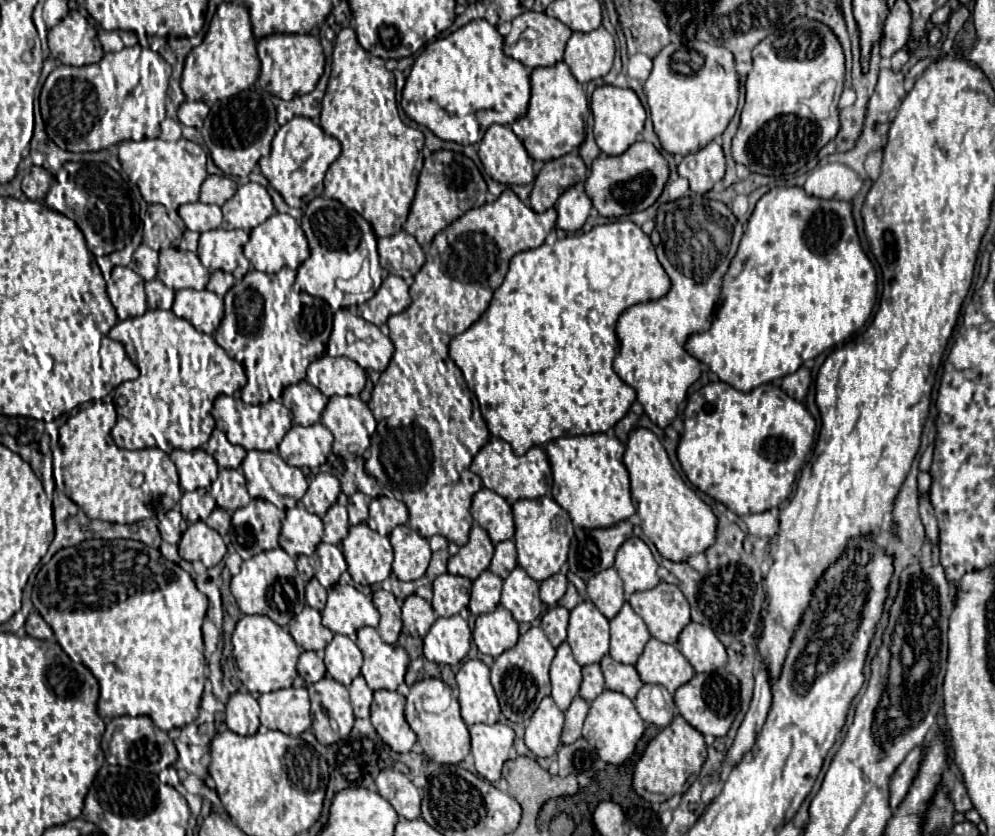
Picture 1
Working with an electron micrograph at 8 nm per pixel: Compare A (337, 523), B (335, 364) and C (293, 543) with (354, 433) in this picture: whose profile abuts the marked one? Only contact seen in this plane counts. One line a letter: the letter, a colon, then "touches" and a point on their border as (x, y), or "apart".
A: apart
B: touches (344, 395)
C: apart

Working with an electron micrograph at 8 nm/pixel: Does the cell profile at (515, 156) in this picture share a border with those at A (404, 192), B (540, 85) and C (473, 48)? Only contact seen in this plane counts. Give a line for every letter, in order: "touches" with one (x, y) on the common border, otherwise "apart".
A: apart
B: touches (528, 153)
C: touches (492, 125)

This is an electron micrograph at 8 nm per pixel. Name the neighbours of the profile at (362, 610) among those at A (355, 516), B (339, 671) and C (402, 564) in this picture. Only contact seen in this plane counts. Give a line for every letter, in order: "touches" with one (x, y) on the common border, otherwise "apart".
A: apart
B: touches (346, 635)
C: apart

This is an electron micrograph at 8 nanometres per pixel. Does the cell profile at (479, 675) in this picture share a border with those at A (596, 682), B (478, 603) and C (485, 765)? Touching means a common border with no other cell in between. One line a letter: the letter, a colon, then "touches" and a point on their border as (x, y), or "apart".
A: apart
B: apart
C: touches (484, 723)

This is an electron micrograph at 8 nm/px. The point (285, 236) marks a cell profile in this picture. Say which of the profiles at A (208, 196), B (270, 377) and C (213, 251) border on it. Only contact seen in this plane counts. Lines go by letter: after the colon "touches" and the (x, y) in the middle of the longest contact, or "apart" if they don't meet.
A: apart
B: touches (273, 273)
C: touches (244, 253)

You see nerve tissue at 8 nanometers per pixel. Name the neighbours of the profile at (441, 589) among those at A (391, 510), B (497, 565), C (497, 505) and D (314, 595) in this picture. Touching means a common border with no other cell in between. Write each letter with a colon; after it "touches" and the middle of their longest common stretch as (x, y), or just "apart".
A: apart
B: apart
C: apart
D: apart

